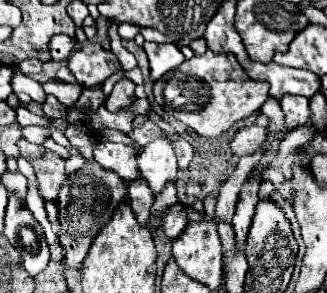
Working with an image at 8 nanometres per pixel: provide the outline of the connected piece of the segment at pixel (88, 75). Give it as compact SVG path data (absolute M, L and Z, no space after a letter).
M86 42L82 48L70 54L68 70L78 80L80 86L92 88L102 80L110 78L112 74L120 72L122 66L110 50L104 50L100 44Z

